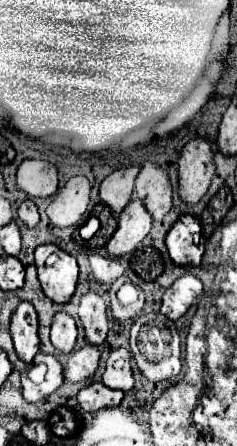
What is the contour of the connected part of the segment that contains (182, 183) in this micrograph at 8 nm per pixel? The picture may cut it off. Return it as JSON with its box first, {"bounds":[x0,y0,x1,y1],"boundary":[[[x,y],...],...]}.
{"bounds":[179,137,215,203],"boundary":[[[207,137],[189,141],[179,159],[179,195],[187,203],[197,203],[209,189],[215,173],[213,143]]]}

